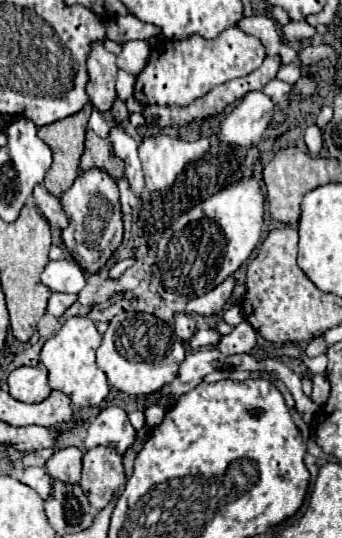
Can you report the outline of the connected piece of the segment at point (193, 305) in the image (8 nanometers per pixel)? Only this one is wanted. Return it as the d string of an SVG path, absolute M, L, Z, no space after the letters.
M230 275L230 277L224 279L218 287L214 287L212 291L208 291L204 297L198 297L198 299L188 301L186 311L198 313L198 315L204 315L204 317L214 315L216 311L220 311L220 309L226 305L228 297L230 297L232 291L234 291L234 285L236 285L236 275Z

